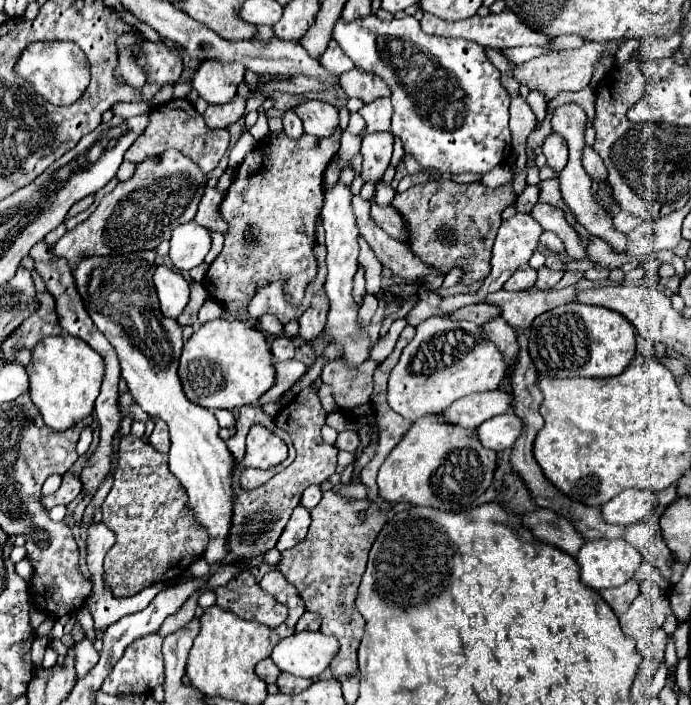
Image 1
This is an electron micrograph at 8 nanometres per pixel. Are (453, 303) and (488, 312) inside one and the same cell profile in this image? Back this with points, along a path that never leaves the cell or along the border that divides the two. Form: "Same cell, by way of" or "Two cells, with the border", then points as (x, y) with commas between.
Two cells, with the border (449, 316), (450, 314), (456, 312), (457, 310), (464, 308), (465, 306), (472, 306), (473, 304), (478, 304), (481, 301), (483, 301)

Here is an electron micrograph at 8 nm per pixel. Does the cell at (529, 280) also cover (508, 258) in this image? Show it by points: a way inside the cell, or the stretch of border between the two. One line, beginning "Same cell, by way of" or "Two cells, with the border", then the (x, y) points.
Two cells, with the border (503, 289), (505, 282), (507, 282), (507, 280), (514, 274), (514, 271), (517, 270), (519, 266), (522, 266), (522, 263), (529, 263)

